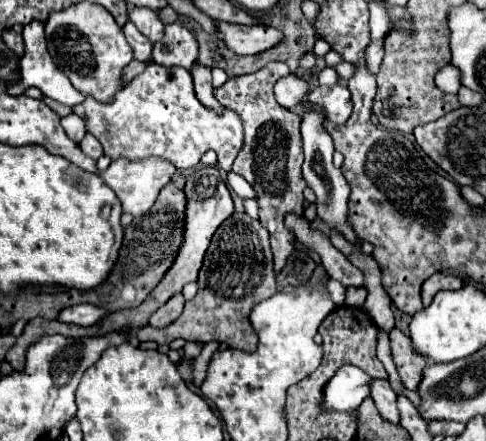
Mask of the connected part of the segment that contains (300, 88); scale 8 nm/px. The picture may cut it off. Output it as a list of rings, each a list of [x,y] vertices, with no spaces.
[[[289,74],[289,76],[281,78],[281,80],[277,80],[275,100],[283,108],[291,108],[291,106],[299,104],[303,100],[303,96],[307,96],[307,82],[303,82],[299,76]]]

